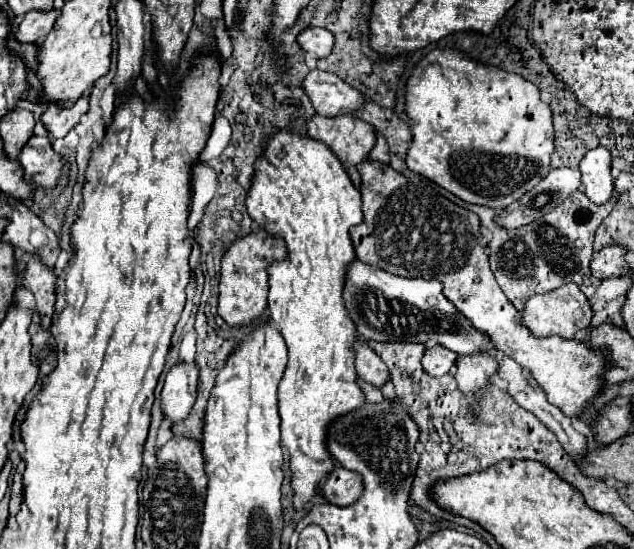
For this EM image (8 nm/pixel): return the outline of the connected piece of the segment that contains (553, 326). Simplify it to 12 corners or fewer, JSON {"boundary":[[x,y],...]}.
{"boundary":[[578,285],[526,301],[532,335],[572,339],[590,327],[592,305]]}

